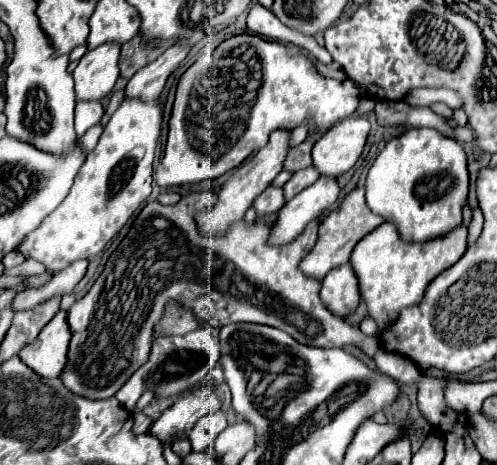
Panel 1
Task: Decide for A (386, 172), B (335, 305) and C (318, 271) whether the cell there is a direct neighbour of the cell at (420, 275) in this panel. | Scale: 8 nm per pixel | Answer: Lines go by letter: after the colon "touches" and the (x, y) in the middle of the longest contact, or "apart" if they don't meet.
A: touches (422, 241)
B: touches (357, 280)
C: touches (363, 237)

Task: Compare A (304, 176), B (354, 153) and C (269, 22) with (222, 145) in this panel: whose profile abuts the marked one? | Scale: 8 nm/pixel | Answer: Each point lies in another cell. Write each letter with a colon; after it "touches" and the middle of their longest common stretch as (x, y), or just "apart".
A: apart
B: touches (340, 121)
C: touches (269, 38)

